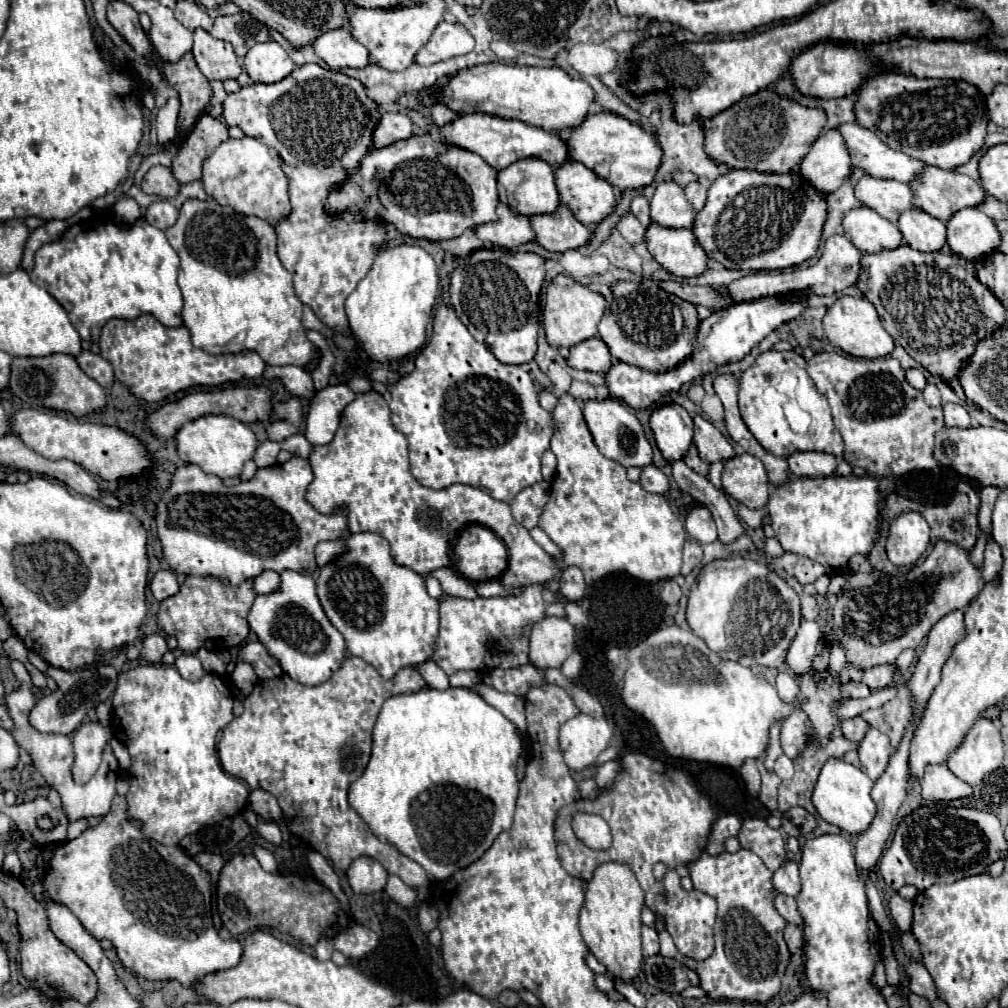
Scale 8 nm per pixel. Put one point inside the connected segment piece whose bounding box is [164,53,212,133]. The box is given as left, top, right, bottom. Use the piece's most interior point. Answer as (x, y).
(194, 89)

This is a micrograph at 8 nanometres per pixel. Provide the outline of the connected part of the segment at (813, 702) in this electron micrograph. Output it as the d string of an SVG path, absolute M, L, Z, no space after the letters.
M808 671L802 675L800 695L806 697L806 705L802 705L802 711L806 711L810 723L812 723L812 737L822 741L828 737L838 725L838 717L832 713L832 707L838 705L838 693L840 683L828 673L828 671Z

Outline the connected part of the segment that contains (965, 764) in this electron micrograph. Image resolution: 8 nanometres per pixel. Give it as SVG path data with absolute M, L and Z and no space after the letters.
M978 719L946 765L958 779L976 787L988 773L1002 765L1002 759L1004 745L1000 731L990 719Z

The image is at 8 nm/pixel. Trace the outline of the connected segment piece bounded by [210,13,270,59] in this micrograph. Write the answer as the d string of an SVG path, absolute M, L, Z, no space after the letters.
M238 13L230 17L216 17L210 31L214 39L228 41L234 47L234 53L242 59L256 43L268 41L268 27L256 21L250 13Z

